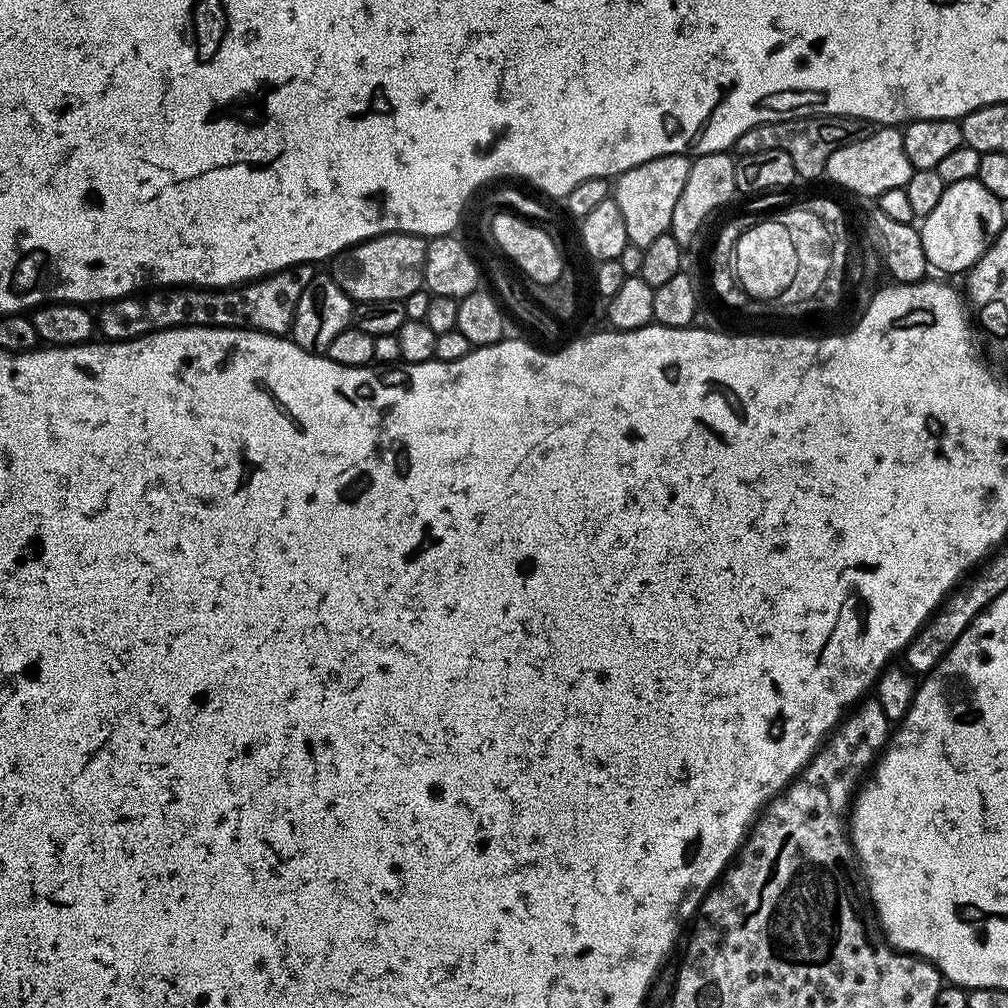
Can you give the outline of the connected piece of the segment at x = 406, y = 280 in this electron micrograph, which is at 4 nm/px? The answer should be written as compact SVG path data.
M391 232L344 248L330 261L330 275L353 301L402 300L425 287L424 267L428 240L409 232Z

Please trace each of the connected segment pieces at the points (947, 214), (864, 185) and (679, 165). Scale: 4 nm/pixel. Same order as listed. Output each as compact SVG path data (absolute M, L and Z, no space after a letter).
M979 178L947 185L938 206L934 206L934 210L923 216L918 224L929 269L967 273L1006 226L1004 208L1001 200L986 190Z
M896 126L877 127L870 138L862 138L862 142L854 142L850 146L842 146L830 154L826 162L827 179L832 179L840 188L853 192L856 196L872 196L878 198L886 194L886 190L905 188L910 182L914 169L910 158L906 158L904 133Z
M684 154L659 156L615 177L614 199L618 210L622 210L629 244L645 248L650 246L650 242L654 242L654 238L670 231L674 218L674 205L678 203L678 197L686 187L686 177L690 174L691 165L692 160Z

